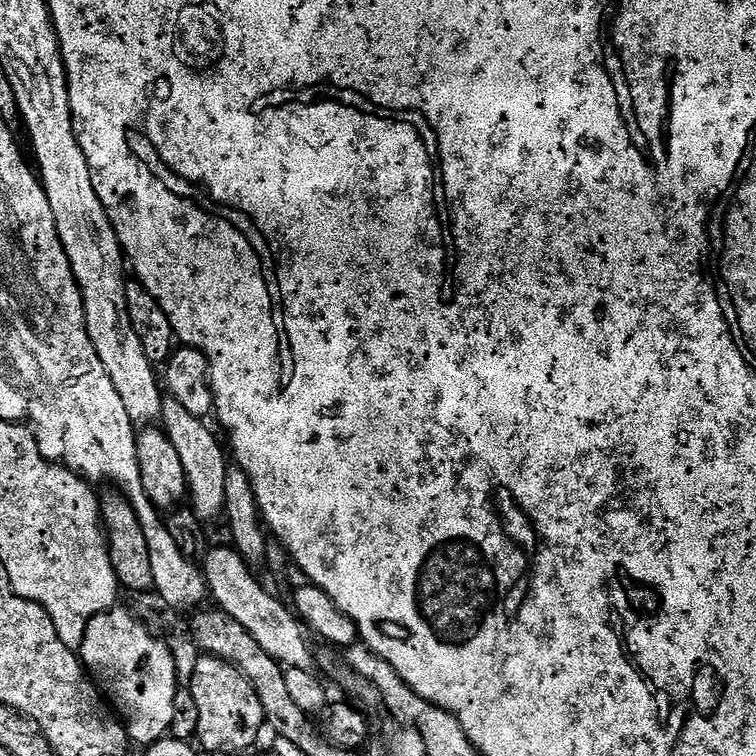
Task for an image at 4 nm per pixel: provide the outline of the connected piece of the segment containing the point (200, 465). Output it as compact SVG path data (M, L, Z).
M168 398L160 405L163 431L168 433L170 442L178 450L178 458L182 462L182 470L186 470L190 507L199 520L211 522L225 515L226 474L230 465L226 448L216 441L216 436L207 428L205 421L199 416L190 414L185 406L173 398Z

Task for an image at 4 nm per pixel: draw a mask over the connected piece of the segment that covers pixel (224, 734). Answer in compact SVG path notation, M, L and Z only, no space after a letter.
M207 654L199 657L201 660L192 668L192 682L190 689L194 694L195 705L198 706L198 728L195 739L200 740L199 747L205 752L244 752L260 736L260 727L265 727L266 721L262 702L258 700L258 694L254 686L235 666L228 664L217 656Z

